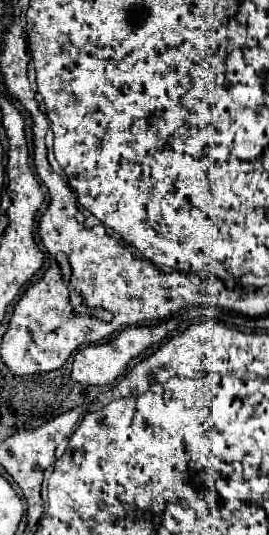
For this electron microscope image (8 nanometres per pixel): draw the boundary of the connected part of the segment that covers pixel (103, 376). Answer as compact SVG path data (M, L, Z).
M165 323L163 325L155 325L155 327L149 327L149 325L125 327L111 341L97 343L97 345L87 345L87 347L79 349L75 359L73 359L73 373L71 373L71 377L77 383L83 383L83 385L107 385L107 383L113 383L117 377L121 377L125 373L125 369L127 369L127 365L129 365L129 361L133 357L143 353L151 343L161 341L165 335L167 335Z

